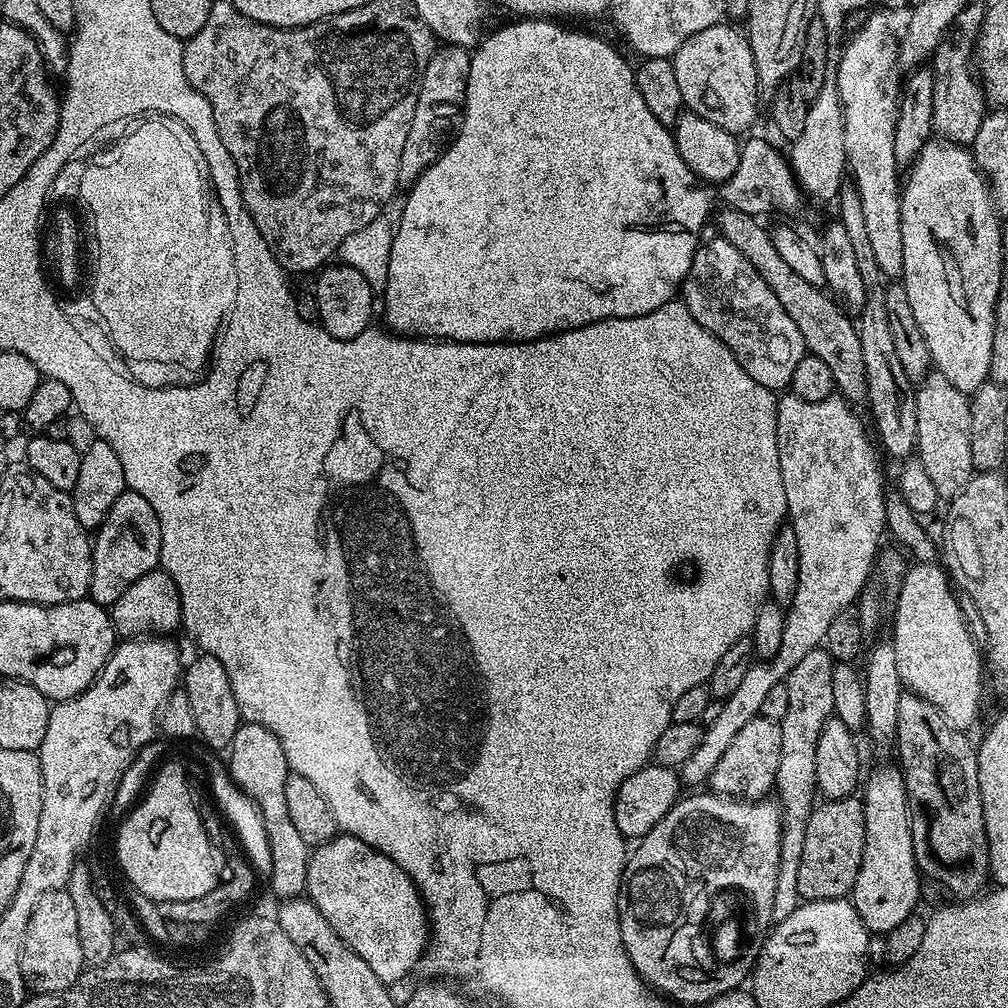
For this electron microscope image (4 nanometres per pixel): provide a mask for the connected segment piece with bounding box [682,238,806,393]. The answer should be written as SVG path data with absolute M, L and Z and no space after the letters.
M717 238L697 248L694 262L690 262L690 270L682 285L682 303L688 307L690 314L694 314L700 325L727 346L730 354L734 354L738 366L742 366L742 370L746 370L746 374L750 374L758 386L779 393L791 385L794 366L798 366L798 362L806 355L802 334L790 315L783 310L782 303L775 298L773 290L766 286L761 275L737 247Z

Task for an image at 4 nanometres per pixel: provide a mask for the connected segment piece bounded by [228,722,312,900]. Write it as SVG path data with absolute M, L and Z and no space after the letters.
M241 723L228 754L229 773L248 797L253 799L263 818L272 853L272 868L268 881L279 899L295 899L305 893L308 884L310 845L303 841L287 812L286 778L290 774L285 750L279 738L264 726Z

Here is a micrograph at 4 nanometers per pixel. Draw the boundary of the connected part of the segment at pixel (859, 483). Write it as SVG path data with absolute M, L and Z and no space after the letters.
M791 394L784 395L776 401L778 466L782 470L782 486L786 486L786 520L798 538L798 588L794 590L792 603L786 608L781 648L773 657L753 663L752 668L746 670L746 678L742 678L734 694L730 694L730 698L723 700L715 709L716 717L714 712L707 721L698 750L694 750L694 754L690 754L690 758L686 758L686 762L678 769L679 779L683 783L684 780L688 784L711 781L714 766L718 766L718 761L722 754L726 754L731 740L738 735L738 730L742 730L746 722L760 715L762 701L767 692L773 686L785 683L790 670L798 666L798 661L805 654L810 654L810 650L825 643L830 622L838 614L849 611L859 601L860 593L869 583L868 575L869 578L873 575L874 565L882 548L880 539L886 536L886 484L880 477L880 464L876 461L876 452L872 449L871 442L868 441L868 432L864 429L863 422L851 412L853 409L848 401L836 394L822 402L806 402Z

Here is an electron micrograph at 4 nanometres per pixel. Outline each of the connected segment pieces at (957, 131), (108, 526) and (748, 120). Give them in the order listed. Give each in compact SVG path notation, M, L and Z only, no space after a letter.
M970 2L958 14L954 27L941 39L939 46L930 57L930 67L934 78L934 104L932 130L939 139L948 140L952 144L971 146L974 138L978 138L978 126L982 126L986 115L986 101L981 81L974 67L974 49L976 36L984 21L985 5Z
M125 490L94 532L92 581L88 587L90 599L105 606L118 602L118 598L122 598L122 594L142 578L142 574L157 571L161 546L162 534L154 506L150 506L142 494Z
M721 22L714 26L706 26L706 30L698 30L682 46L678 46L676 53L670 57L674 75L678 78L683 107L689 112L706 118L706 122L714 122L714 126L722 126L722 130L733 134L741 134L756 120L756 111L760 108L762 89L758 82L758 74L754 70L754 54L750 54L747 35L736 28L731 28L728 22Z

